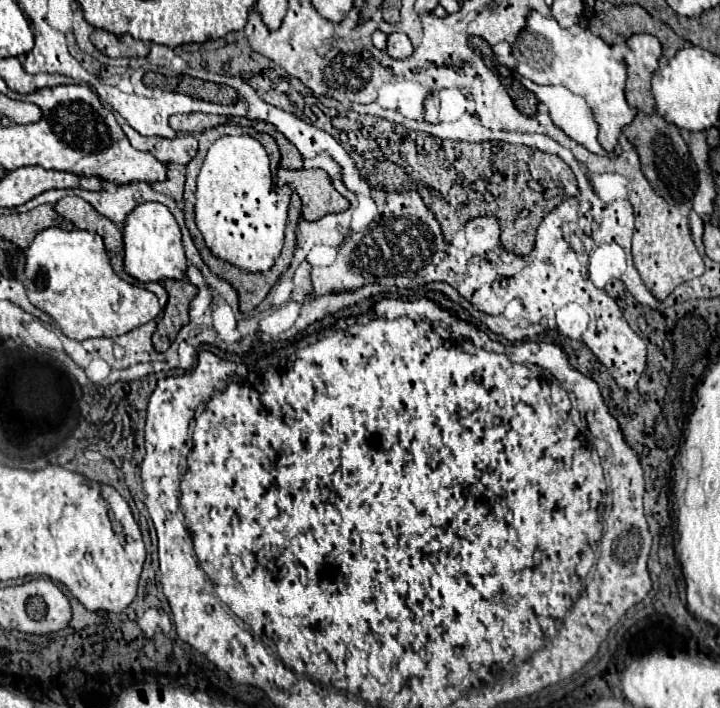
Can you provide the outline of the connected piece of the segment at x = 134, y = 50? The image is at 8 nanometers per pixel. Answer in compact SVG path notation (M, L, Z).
M103 29L91 33L91 43L107 57L145 57L148 55L149 43L133 39L131 35L111 35Z

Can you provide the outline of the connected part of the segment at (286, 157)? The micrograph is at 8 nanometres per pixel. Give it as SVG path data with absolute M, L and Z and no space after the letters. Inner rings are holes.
M265 125L265 131L267 131L267 133L277 141L277 145L279 145L279 151L281 151L281 163L279 163L279 167L283 167L283 169L301 169L301 167L303 167L303 159L301 159L297 147L295 147L291 141L287 141L275 127Z

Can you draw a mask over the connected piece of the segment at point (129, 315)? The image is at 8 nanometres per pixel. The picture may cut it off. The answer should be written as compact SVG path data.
M43 229L27 249L25 291L29 301L51 315L59 329L77 341L91 337L119 337L155 319L161 311L155 295L119 279L111 265L103 239L91 231Z

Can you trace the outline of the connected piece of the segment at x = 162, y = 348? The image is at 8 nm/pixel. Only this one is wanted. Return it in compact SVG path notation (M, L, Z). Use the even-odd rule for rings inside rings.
M167 279L163 287L169 293L169 301L152 336L152 343L159 352L165 352L173 343L170 341L175 341L179 329L189 323L189 303L197 295L197 287L187 279Z

